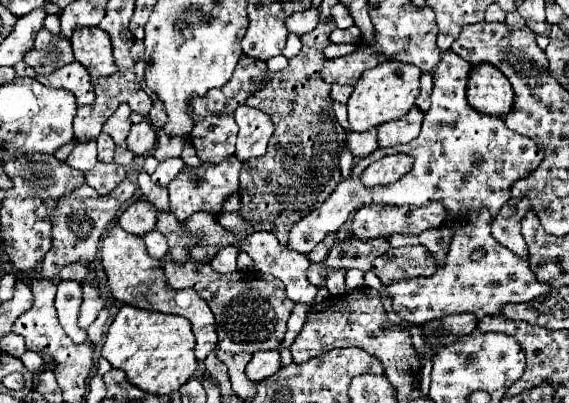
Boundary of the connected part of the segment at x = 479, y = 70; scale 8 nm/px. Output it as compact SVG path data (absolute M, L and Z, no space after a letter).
M482 63L472 67L468 85L466 85L466 97L468 103L484 113L484 115L496 115L504 117L512 111L512 87L510 81L500 73L498 67L490 63Z

